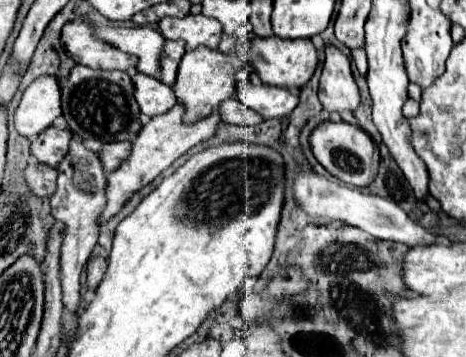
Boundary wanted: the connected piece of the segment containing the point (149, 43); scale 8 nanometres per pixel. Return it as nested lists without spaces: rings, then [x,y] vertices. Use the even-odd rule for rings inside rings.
[[[98,26],[96,28],[98,38],[104,38],[112,46],[120,48],[122,52],[138,56],[138,70],[146,76],[158,78],[162,72],[160,60],[162,60],[162,46],[166,44],[166,38],[150,26],[142,28],[110,28],[110,26]]]

